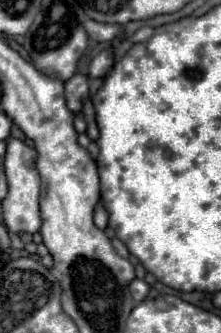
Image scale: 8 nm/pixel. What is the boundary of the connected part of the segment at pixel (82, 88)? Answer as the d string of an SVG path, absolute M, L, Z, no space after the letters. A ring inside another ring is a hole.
M72 75L68 81L66 81L66 103L68 103L68 109L74 111L74 113L80 113L82 111L82 103L84 99L88 99L88 75Z

